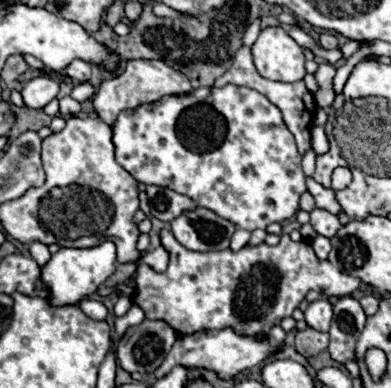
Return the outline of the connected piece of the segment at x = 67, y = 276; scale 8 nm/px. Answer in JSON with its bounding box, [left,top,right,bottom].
[40,240,116,306]

